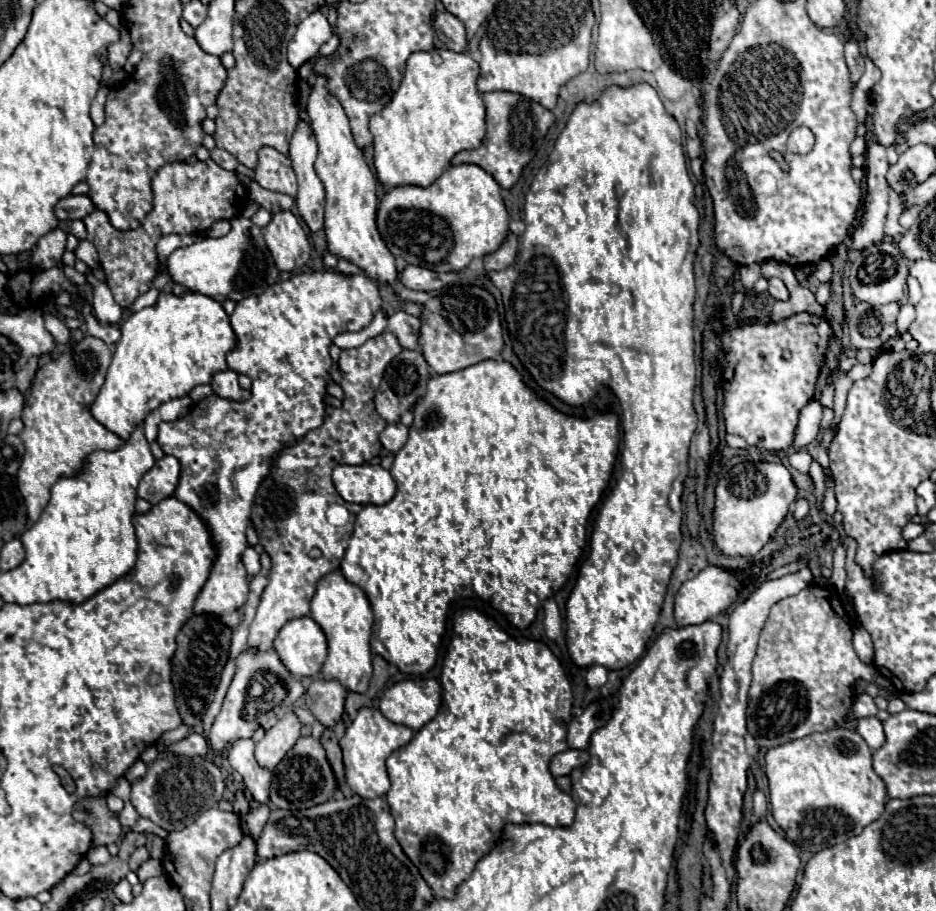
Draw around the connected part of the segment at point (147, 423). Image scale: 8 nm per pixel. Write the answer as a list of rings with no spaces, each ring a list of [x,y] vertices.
[[[157,409],[152,411],[144,420],[144,434],[149,443],[156,440],[160,422],[161,419]]]

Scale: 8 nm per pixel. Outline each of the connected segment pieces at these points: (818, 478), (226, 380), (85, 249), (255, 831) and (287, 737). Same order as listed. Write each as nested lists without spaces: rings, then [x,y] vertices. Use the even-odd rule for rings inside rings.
[[[812,462],[812,466],[810,466],[810,476],[812,476],[814,486],[816,486],[816,508],[822,510],[820,502],[822,502],[822,494],[824,494],[824,470],[820,468],[818,462]]]
[[[226,370],[226,372],[218,372],[210,386],[214,388],[214,392],[220,396],[220,398],[226,398],[226,400],[234,400],[234,402],[246,402],[250,400],[250,390],[242,388],[238,384],[238,374],[234,370]]]
[[[82,240],[80,244],[78,244],[78,248],[76,248],[76,258],[80,258],[88,268],[98,268],[100,264],[98,264],[98,252],[96,252],[96,248],[94,248],[94,244],[92,242],[88,242],[88,240]]]
[[[256,806],[252,812],[248,812],[246,816],[242,816],[242,830],[244,834],[252,836],[254,842],[258,842],[258,836],[262,834],[262,828],[266,826],[270,814],[270,806]]]
[[[286,712],[274,728],[266,732],[266,736],[256,744],[256,760],[262,764],[266,770],[274,770],[280,760],[286,756],[286,752],[296,744],[300,736],[300,720],[292,714]]]

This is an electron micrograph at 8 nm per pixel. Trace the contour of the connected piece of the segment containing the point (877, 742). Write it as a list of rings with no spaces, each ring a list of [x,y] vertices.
[[[860,718],[858,734],[866,740],[866,744],[872,750],[882,748],[882,744],[886,742],[886,736],[884,736],[884,730],[882,730],[882,722],[878,718]]]

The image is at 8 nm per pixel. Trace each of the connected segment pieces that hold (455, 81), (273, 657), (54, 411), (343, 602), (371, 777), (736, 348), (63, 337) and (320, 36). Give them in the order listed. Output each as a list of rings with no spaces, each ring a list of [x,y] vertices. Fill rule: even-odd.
[[[434,48],[432,52],[414,52],[406,62],[406,72],[398,92],[382,112],[370,118],[370,132],[374,136],[374,166],[378,182],[384,188],[398,186],[430,186],[448,166],[450,160],[462,150],[474,150],[482,144],[486,134],[484,102],[476,90],[480,76],[478,64],[468,54]]]
[[[252,648],[244,650],[238,656],[238,670],[228,688],[228,694],[222,704],[222,712],[216,716],[212,730],[208,734],[208,744],[212,754],[220,756],[234,740],[252,738],[256,728],[264,726],[272,714],[272,710],[280,704],[280,700],[298,700],[304,694],[300,680],[296,680],[280,662],[274,650],[256,652]]]
[[[84,336],[36,372],[22,412],[24,430],[18,436],[26,446],[26,454],[16,476],[30,522],[38,522],[38,516],[50,500],[50,488],[58,478],[78,476],[86,464],[86,456],[92,452],[110,452],[122,446],[122,440],[90,414],[90,404],[104,382],[110,358],[112,354],[100,338]]]
[[[340,570],[330,572],[318,584],[318,590],[310,604],[310,618],[322,628],[328,640],[328,658],[322,666],[324,680],[338,680],[348,692],[364,694],[368,690],[368,680],[372,676],[372,654],[370,654],[370,634],[372,634],[372,608],[364,592],[346,582]]]
[[[362,708],[354,722],[346,728],[346,734],[340,740],[346,766],[346,782],[362,798],[384,798],[390,790],[390,780],[386,774],[386,758],[404,748],[412,740],[414,732],[402,724],[394,724],[382,716],[378,708]]]
[[[808,312],[794,314],[780,322],[768,322],[768,324],[750,322],[738,328],[718,332],[720,344],[722,344],[722,350],[720,350],[720,366],[724,370],[722,372],[722,378],[724,378],[722,414],[726,422],[726,432],[742,436],[752,446],[788,452],[792,448],[794,430],[798,426],[798,414],[816,394],[818,374],[826,362],[832,334],[834,334],[832,326],[824,316],[814,316]]]
[[[44,314],[44,322],[46,322],[46,330],[60,342],[60,344],[68,344],[70,342],[70,334],[66,332],[66,326],[62,320],[54,318],[52,314]]]
[[[318,10],[312,12],[302,24],[298,24],[298,30],[294,38],[288,44],[288,60],[294,68],[300,68],[306,60],[314,58],[322,44],[328,42],[332,36],[332,28],[326,20],[326,16]]]

